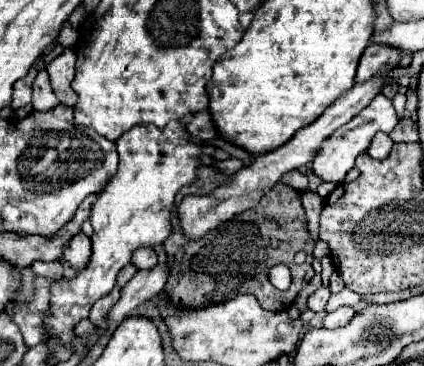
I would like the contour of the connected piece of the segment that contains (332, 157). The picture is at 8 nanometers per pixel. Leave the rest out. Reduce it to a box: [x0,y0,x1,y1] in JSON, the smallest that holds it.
[311,94,399,184]

